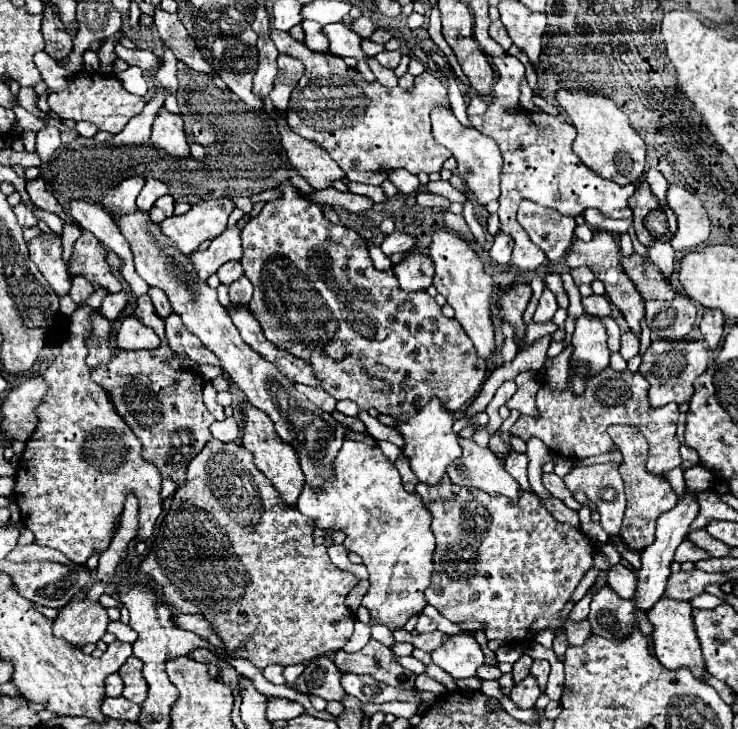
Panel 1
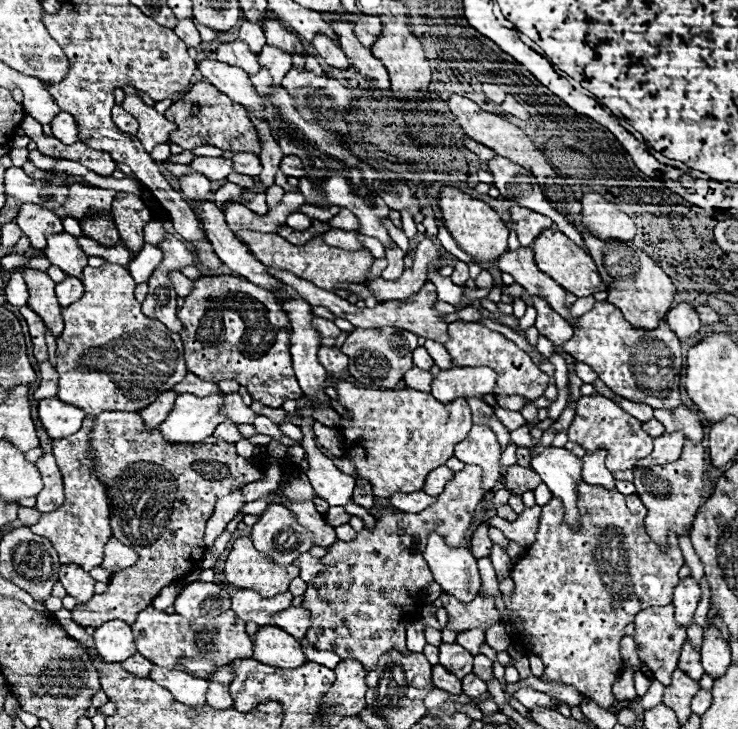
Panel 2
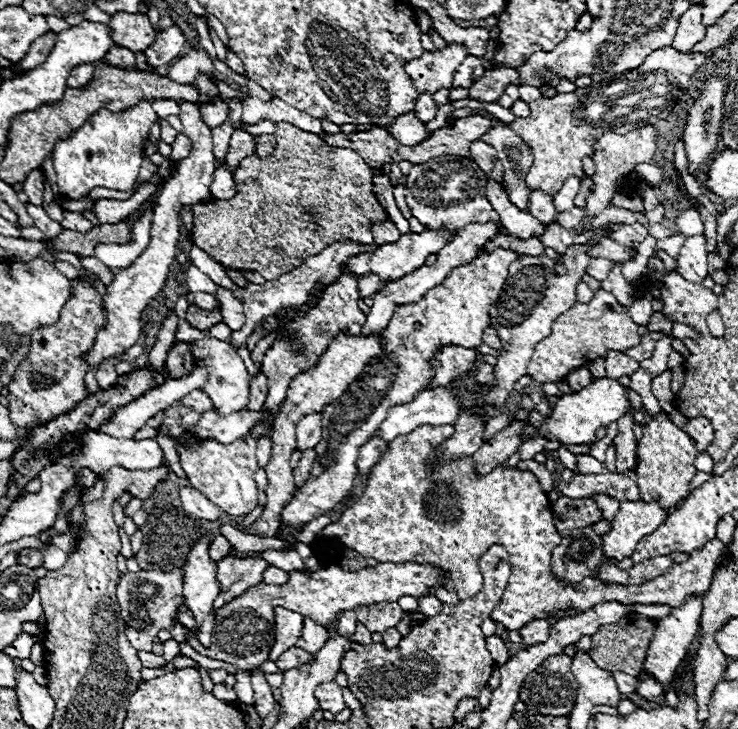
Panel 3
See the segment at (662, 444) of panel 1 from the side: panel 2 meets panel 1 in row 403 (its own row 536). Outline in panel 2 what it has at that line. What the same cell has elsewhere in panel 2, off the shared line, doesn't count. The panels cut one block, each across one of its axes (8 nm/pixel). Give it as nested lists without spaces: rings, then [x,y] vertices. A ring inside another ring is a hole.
[[[580,482],[578,484],[578,508],[580,508],[580,514],[582,514],[582,524],[580,524],[580,530],[572,530],[566,526],[564,522],[564,508],[562,508],[562,502],[558,498],[552,498],[546,506],[542,506],[542,514],[540,514],[540,526],[538,526],[538,534],[536,534],[536,542],[524,552],[524,556],[520,560],[514,562],[514,568],[512,568],[512,580],[514,580],[514,594],[510,598],[504,596],[504,604],[506,608],[512,612],[512,614],[518,614],[522,620],[524,620],[524,628],[518,632],[518,636],[514,640],[518,640],[520,644],[524,644],[532,654],[540,656],[540,660],[544,662],[544,674],[542,674],[542,680],[546,682],[562,682],[562,684],[570,684],[574,686],[584,698],[590,698],[592,702],[596,702],[600,708],[604,710],[610,710],[610,712],[618,712],[614,708],[614,704],[618,702],[612,694],[612,684],[614,680],[618,678],[618,674],[622,672],[624,668],[624,662],[620,658],[620,640],[622,636],[626,636],[622,632],[622,628],[626,624],[632,624],[634,622],[634,616],[642,610],[642,608],[648,608],[648,606],[666,606],[672,602],[672,588],[676,588],[676,584],[680,582],[678,578],[678,570],[684,566],[684,558],[682,558],[682,552],[678,548],[678,538],[672,536],[670,538],[670,546],[668,550],[662,550],[658,544],[654,544],[650,540],[650,536],[644,532],[644,516],[646,516],[646,506],[642,504],[642,500],[636,496],[636,494],[630,494],[630,496],[624,496],[620,494],[618,490],[606,490],[606,488],[596,488],[596,486],[590,486],[590,484],[584,484]]]

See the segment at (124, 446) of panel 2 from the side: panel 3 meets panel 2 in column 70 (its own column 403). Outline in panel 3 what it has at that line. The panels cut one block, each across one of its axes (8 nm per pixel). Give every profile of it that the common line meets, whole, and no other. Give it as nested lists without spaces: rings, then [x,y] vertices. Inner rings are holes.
[[[372,604],[366,608],[356,608],[356,618],[362,622],[370,632],[384,632],[388,628],[394,628],[400,620],[404,610],[394,604]]]

